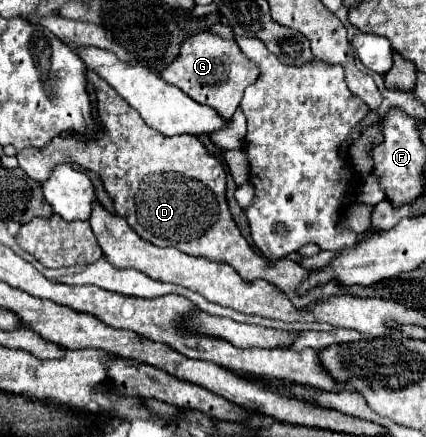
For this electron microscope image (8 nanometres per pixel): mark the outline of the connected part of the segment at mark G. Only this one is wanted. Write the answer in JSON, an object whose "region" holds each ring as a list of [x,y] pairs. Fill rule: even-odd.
{"region":[[[213,33],[191,35],[183,45],[179,57],[161,75],[169,85],[179,87],[193,101],[207,105],[219,113],[223,121],[229,121],[239,107],[243,91],[259,79],[259,67],[249,61],[235,41],[223,39]]]}

